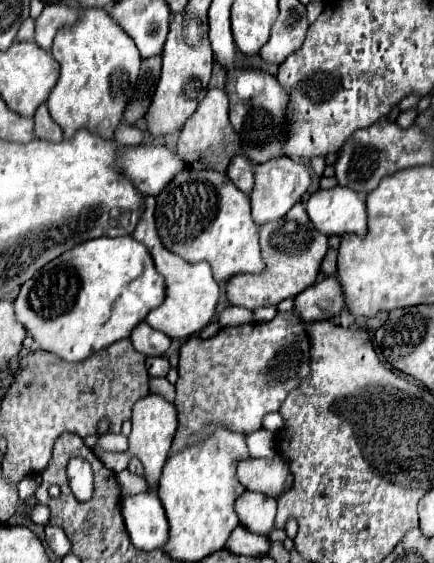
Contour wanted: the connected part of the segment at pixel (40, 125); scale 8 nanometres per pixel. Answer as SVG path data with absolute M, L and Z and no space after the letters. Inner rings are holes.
M42 104L42 106L36 110L34 120L36 120L36 128L34 128L36 138L48 140L48 142L62 142L62 140L64 140L62 128L52 120L52 116L50 116L46 104Z

